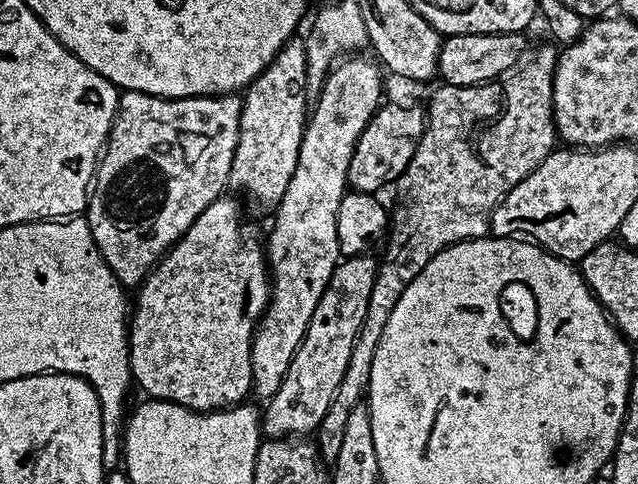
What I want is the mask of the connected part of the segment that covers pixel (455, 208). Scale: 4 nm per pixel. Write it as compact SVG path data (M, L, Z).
M553 43L542 44L530 60L517 65L505 78L490 80L486 84L473 84L467 88L453 88L442 84L430 96L430 105L425 105L426 129L414 151L412 162L396 182L397 187L406 188L402 196L402 205L392 212L392 231L385 245L386 257L378 264L378 273L372 286L372 298L368 302L368 314L358 332L358 341L354 343L352 358L328 414L320 422L316 433L316 447L326 462L332 462L340 450L340 441L344 439L344 429L348 423L348 414L363 403L370 386L372 358L380 342L380 334L388 322L388 314L400 302L400 294L418 277L420 270L440 250L460 243L461 240L481 240L490 232L490 218L494 208L526 177L526 110L554 110L554 67L558 64L559 49Z

